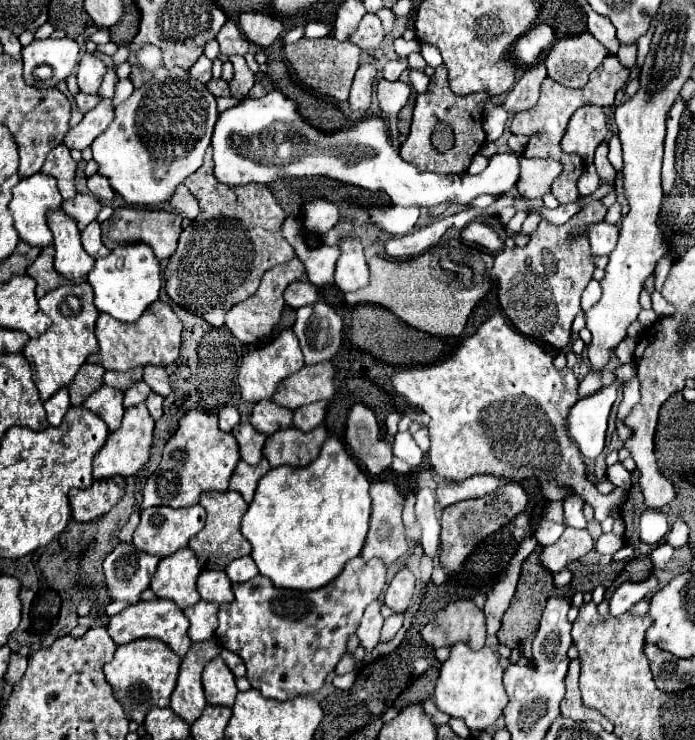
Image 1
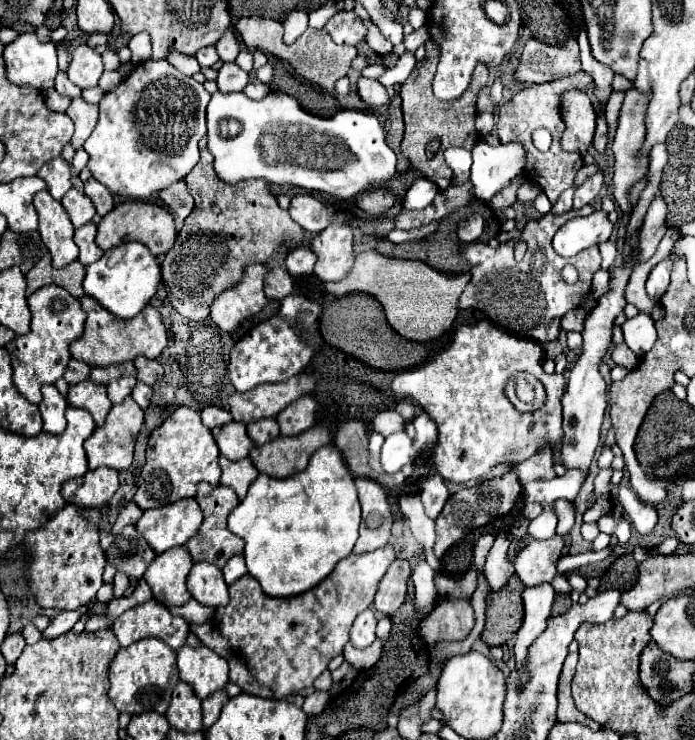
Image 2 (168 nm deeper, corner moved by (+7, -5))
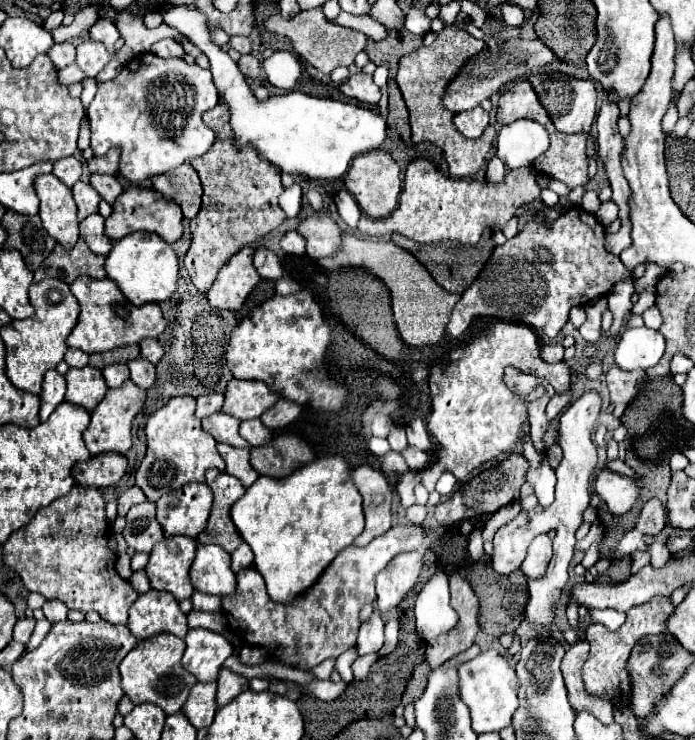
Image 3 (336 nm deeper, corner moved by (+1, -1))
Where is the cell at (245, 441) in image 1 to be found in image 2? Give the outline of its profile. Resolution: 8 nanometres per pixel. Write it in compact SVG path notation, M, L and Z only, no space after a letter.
M230 421L230 425L212 429L212 435L216 439L220 455L224 455L230 461L248 457L248 451L254 447L246 433L246 425L238 421Z

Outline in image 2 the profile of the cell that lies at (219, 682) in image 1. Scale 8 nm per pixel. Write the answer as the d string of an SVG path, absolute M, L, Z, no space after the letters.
M182 645L176 659L180 681L188 683L200 699L228 685L228 663L206 645Z

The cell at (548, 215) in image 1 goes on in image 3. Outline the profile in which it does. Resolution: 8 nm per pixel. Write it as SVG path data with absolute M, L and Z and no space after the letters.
M586 191L584 201L582 201L582 209L588 211L588 213L596 213L598 211L598 205L600 205L598 193L596 191Z

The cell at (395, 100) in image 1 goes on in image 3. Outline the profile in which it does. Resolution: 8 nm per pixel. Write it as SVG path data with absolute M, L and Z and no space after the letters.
M356 73L352 75L346 83L342 83L340 91L360 103L368 103L368 105L376 105L382 97L380 87L374 83L372 75L366 73Z

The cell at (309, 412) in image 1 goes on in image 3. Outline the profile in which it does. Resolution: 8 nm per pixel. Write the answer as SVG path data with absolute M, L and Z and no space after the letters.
M280 399L278 405L274 405L272 409L268 409L266 413L262 413L262 423L272 429L272 431L278 431L278 429L284 429L288 427L290 423L294 423L300 415L302 415L304 407L290 401L290 399Z

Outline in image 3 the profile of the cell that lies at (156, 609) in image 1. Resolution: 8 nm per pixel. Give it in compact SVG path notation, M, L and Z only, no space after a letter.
M154 589L134 601L126 625L138 641L160 633L172 633L184 639L188 633L186 615L180 611L178 601L170 593Z

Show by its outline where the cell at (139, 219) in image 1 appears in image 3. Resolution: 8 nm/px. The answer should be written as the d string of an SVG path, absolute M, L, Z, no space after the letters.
M130 187L116 199L114 211L106 219L106 237L112 241L118 241L130 235L132 231L152 231L152 233L158 233L166 243L174 243L182 237L182 209L174 201L164 199L154 189Z

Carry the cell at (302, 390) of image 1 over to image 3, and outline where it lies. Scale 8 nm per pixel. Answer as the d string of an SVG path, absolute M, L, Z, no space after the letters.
M232 379L228 383L224 397L226 401L222 411L238 419L260 417L266 409L274 407L282 399L278 391L272 391L262 381L240 381L240 379Z

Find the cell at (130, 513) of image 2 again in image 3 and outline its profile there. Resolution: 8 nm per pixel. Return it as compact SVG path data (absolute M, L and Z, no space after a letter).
M136 485L126 489L118 499L118 515L126 517L126 513L130 511L132 505L138 505L138 503L144 503L144 501L146 501L146 495Z

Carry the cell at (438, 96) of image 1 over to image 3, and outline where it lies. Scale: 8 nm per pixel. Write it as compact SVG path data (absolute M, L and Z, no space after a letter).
M446 25L440 33L428 33L424 37L422 45L414 53L402 57L398 75L396 75L398 87L404 95L404 101L410 111L412 141L414 143L430 141L436 147L440 147L444 151L444 159L448 163L448 173L456 179L472 177L480 171L480 167L488 159L488 153L492 149L494 135L496 135L496 129L488 127L478 139L464 137L454 127L454 113L450 113L450 109L446 109L442 105L442 97L446 95L450 79L454 79L456 73L460 73L462 65L466 65L466 61L470 57L474 57L474 53L480 53L482 49L484 49L484 41L474 39L470 33L462 31L456 25Z

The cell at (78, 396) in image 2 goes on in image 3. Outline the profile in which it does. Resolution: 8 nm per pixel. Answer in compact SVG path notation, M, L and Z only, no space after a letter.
M94 367L70 369L66 373L66 383L68 383L66 401L74 405L82 405L88 411L94 409L94 405L98 405L98 401L102 401L102 397L108 391L102 371Z

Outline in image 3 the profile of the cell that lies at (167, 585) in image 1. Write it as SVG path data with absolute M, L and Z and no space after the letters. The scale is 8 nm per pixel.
M164 537L150 553L150 561L146 565L146 573L150 577L150 585L152 589L160 589L160 591L168 591L172 593L178 601L184 601L188 597L192 597L194 587L190 583L190 565L194 561L196 555L196 539L192 537Z

